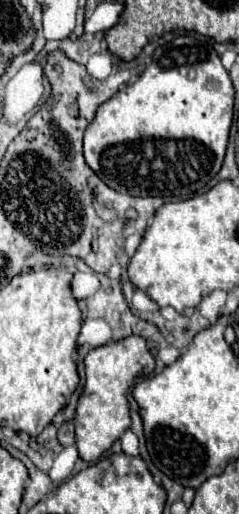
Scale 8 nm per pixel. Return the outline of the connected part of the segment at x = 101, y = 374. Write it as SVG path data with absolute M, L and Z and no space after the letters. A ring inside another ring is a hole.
M139 335L97 347L85 357L85 391L79 399L75 415L75 435L81 459L87 463L97 461L131 427L127 401L129 387L139 375L145 373L145 369L151 371L153 367L155 359L149 351L149 345Z

